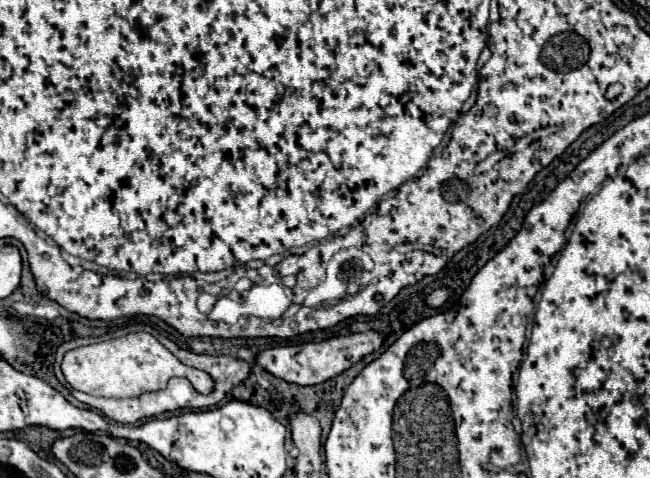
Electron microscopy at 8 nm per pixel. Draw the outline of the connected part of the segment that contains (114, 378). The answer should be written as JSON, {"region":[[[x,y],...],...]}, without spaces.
{"region":[[[132,332],[114,340],[106,340],[100,344],[80,346],[64,354],[62,374],[66,382],[80,392],[90,396],[106,396],[106,398],[130,398],[150,390],[162,390],[166,382],[174,376],[182,376],[190,380],[196,392],[207,395],[212,391],[213,380],[206,372],[184,366],[176,356],[170,354],[152,334],[148,332]]]}

